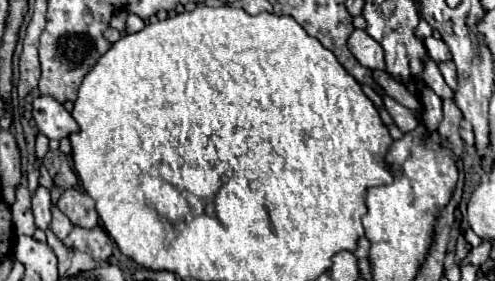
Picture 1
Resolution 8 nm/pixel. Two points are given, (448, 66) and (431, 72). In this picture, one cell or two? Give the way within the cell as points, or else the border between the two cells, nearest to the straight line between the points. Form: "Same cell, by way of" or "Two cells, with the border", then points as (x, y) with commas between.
Two cells, with the border (438, 64), (443, 79), (445, 80), (445, 83), (447, 83), (447, 85), (452, 90), (454, 90)

